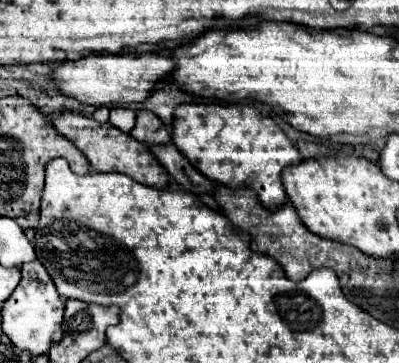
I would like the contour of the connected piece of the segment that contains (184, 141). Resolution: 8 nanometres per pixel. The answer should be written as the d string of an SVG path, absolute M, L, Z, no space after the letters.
M181 104L175 110L173 120L173 144L177 150L187 156L187 160L207 178L219 184L239 184L257 192L263 208L275 212L287 202L287 194L283 190L281 172L287 166L299 164L301 154L297 146L287 138L287 134L275 124L273 118L257 114L251 104L231 104L231 106L217 106L217 104Z

